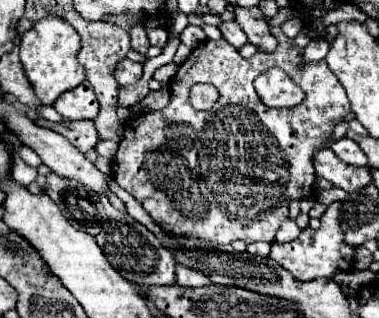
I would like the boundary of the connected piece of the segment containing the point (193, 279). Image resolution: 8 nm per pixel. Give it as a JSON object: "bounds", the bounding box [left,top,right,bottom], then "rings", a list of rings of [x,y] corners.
{"bounds":[176,266,212,288],"rings":[[[176,266],[176,276],[178,276],[178,284],[186,286],[186,288],[196,288],[196,286],[208,286],[212,284],[210,276],[192,270],[192,268],[184,268],[184,266]]]}

